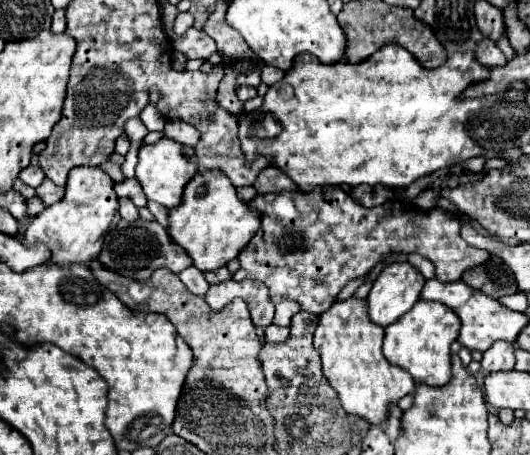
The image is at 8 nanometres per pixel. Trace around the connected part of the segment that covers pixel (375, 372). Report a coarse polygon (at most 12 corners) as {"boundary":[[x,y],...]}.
{"boundary":[[366,299],[318,317],[314,347],[346,413],[372,425],[414,391]]}

